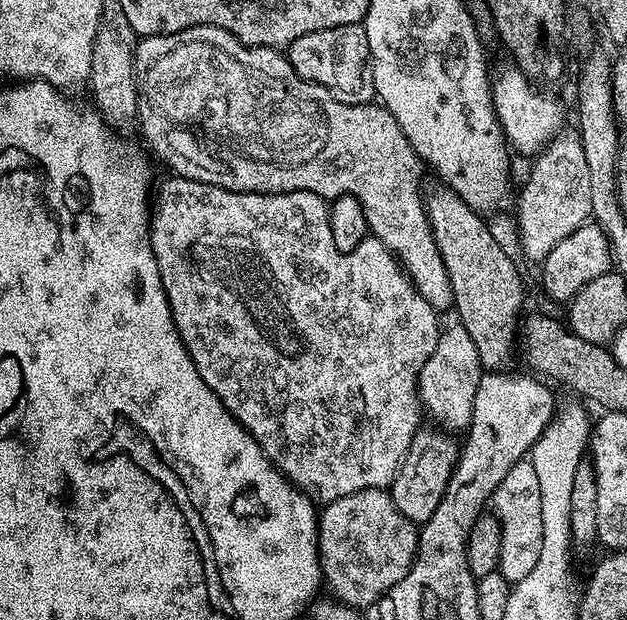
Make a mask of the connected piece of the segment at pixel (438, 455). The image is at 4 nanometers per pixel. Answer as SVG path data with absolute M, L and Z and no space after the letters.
M424 434L414 438L393 477L391 487L395 508L399 508L399 512L403 512L403 516L407 516L407 520L414 524L424 524L431 520L431 512L439 508L459 457L458 443L453 443L449 438L440 438L437 434Z

